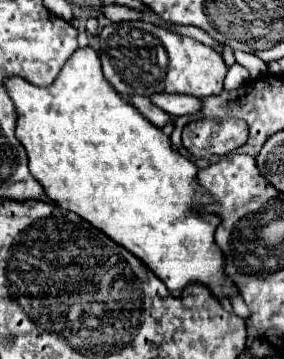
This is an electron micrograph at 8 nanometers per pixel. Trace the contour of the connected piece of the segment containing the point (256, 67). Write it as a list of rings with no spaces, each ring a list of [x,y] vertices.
[[[233,51],[235,61],[247,68],[250,73],[251,80],[257,80],[261,75],[268,73],[268,65],[254,54]]]

